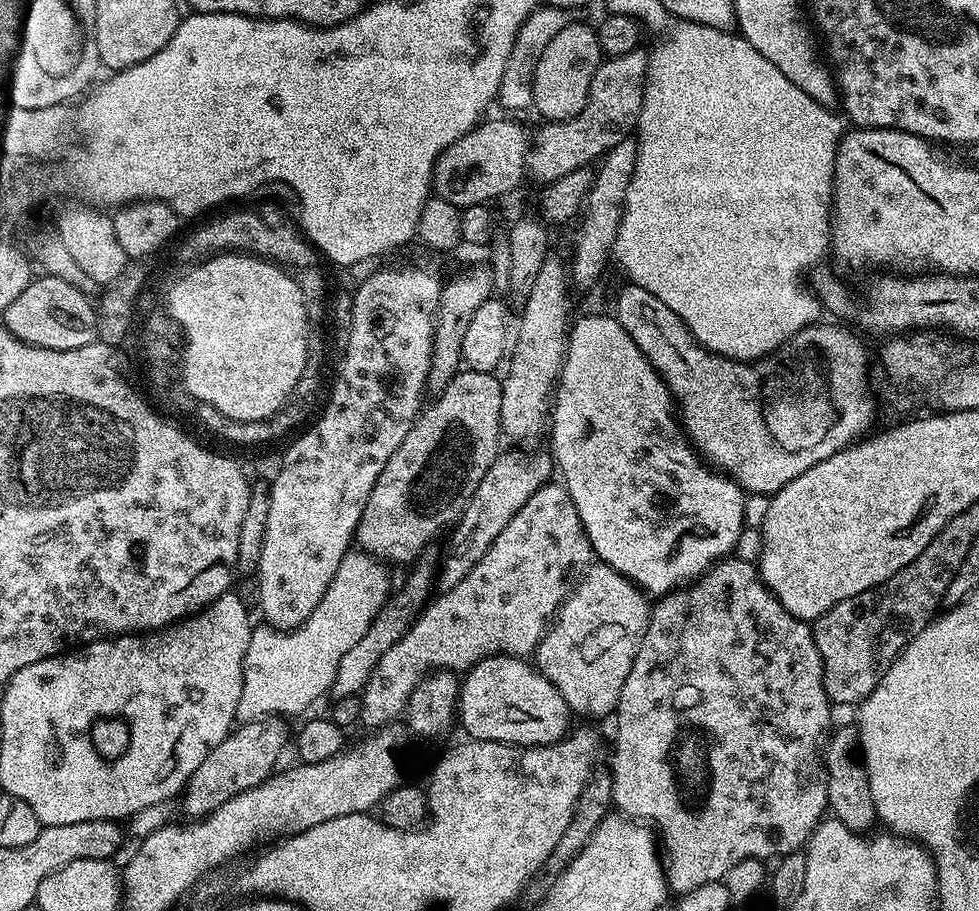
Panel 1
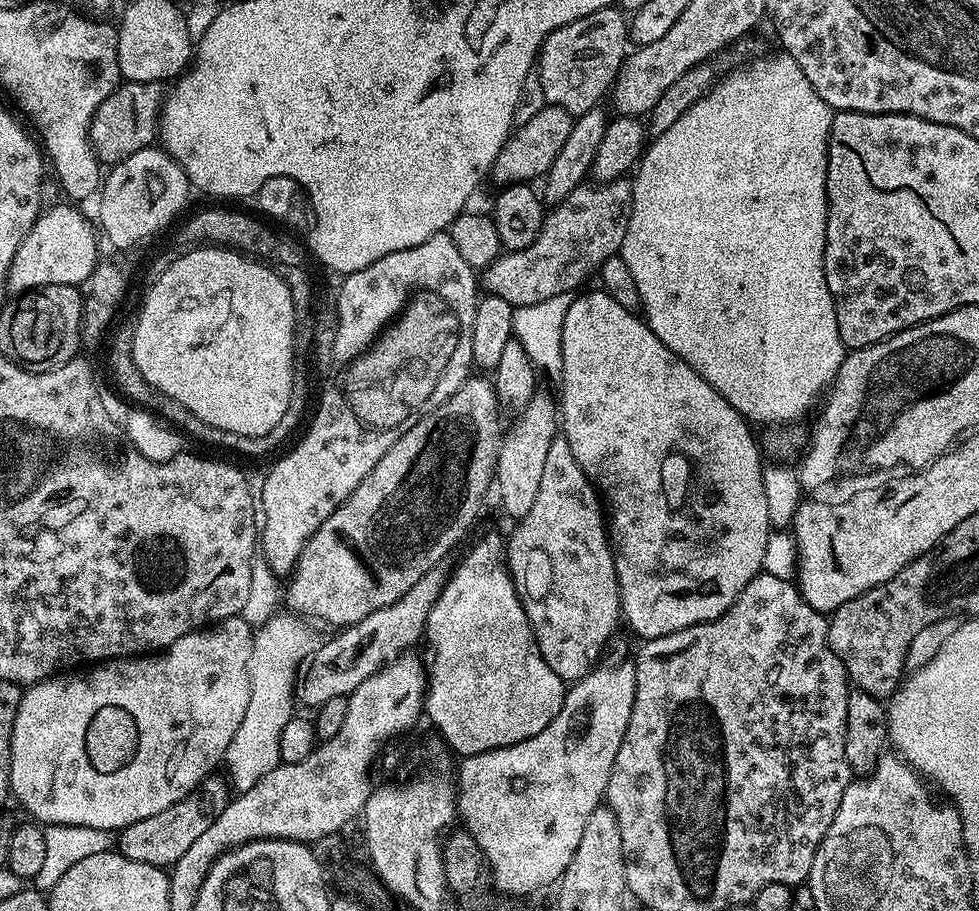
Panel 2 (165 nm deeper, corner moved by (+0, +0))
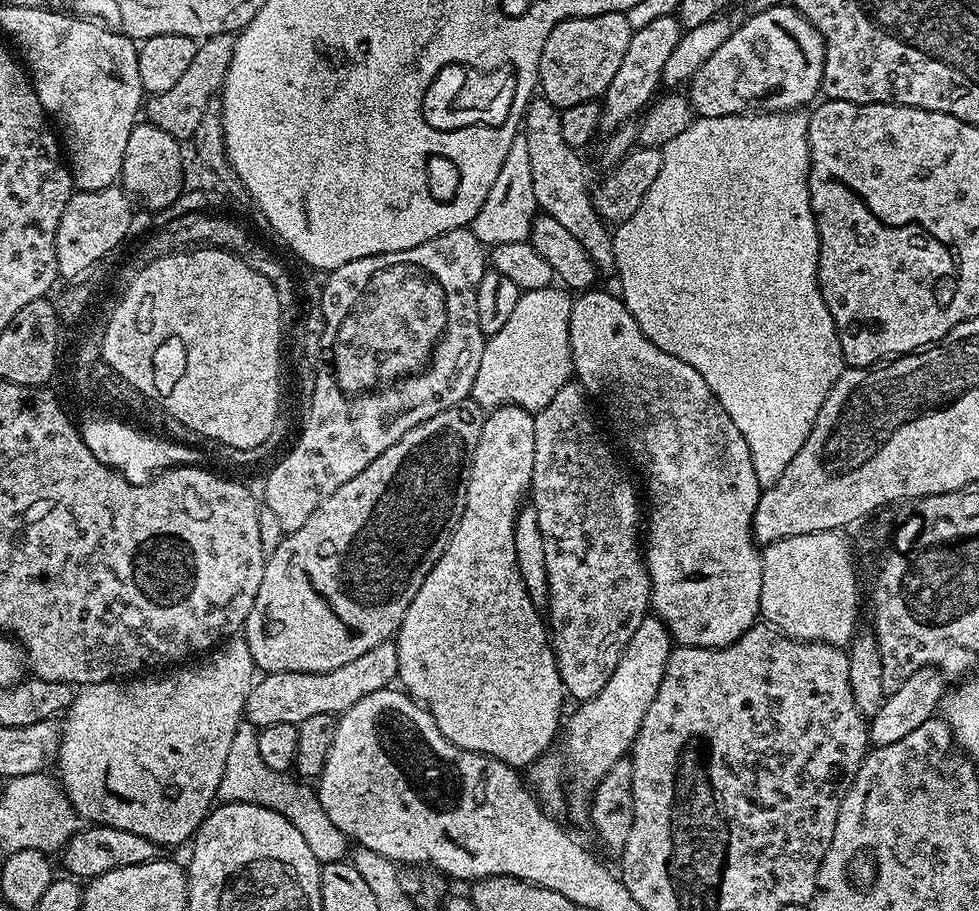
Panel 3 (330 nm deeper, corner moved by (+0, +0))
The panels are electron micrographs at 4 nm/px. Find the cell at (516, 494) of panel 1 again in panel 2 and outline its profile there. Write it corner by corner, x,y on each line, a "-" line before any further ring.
443,567
431,568
398,602
394,602
389,608
376,610
374,614
368,614
357,624
349,624
343,630
335,633
333,640
328,640
324,645
313,651
302,675
298,680
298,700
309,704
312,710
320,705
330,702
330,698
339,696
351,696
352,691
366,678
370,678
386,664
398,659
409,651
411,644
419,645
424,635
424,624
428,621
430,610
434,602
438,600
438,594
444,589
446,572

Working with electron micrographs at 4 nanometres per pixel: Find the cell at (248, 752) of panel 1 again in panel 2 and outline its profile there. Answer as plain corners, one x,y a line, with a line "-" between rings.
213,774
203,780
182,802
174,802
170,810
162,810
162,814
154,814
151,818
142,818
142,822
134,822
130,826
119,829
118,850
126,858
134,858
134,862
146,862
150,866
167,869
176,864
182,854
186,854
194,841
203,834
210,822
222,810
230,799
230,784
227,779

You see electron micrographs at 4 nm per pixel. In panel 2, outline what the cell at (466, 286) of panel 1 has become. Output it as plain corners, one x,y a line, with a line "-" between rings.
627,179
610,180
605,184
584,182
566,194
563,201
545,215
540,232
520,252
505,251
489,268
483,269
482,288
485,293
506,298
516,308
530,306
534,302
546,302
546,298
567,296
581,287
588,275
599,273
602,262
615,256
626,238
628,215
632,213
632,185

